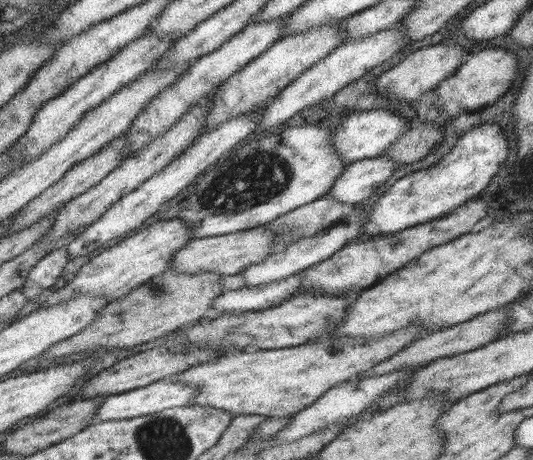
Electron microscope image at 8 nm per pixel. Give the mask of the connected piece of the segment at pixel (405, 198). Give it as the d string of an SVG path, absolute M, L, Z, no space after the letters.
M482 122L465 134L457 137L450 153L438 163L428 168L418 168L395 181L374 203L370 220L381 233L395 233L402 229L439 219L447 212L458 208L459 204L480 194L508 158L508 134L498 124Z

